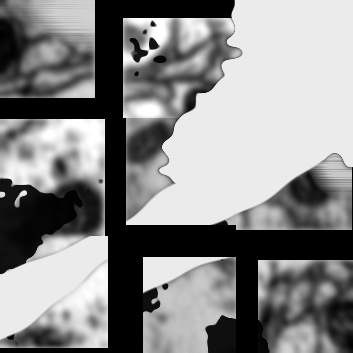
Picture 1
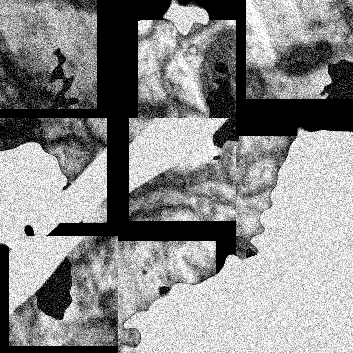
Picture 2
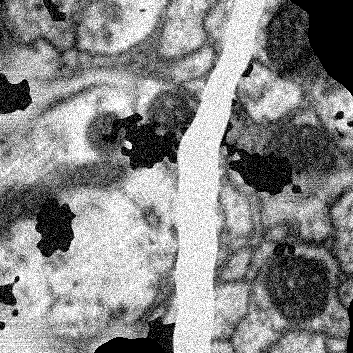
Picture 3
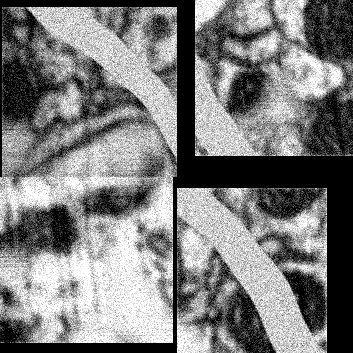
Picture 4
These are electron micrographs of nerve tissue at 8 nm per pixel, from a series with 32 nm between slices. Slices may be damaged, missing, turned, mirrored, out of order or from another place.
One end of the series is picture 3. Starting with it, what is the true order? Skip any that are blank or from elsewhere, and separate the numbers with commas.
3, 4, 1, 2

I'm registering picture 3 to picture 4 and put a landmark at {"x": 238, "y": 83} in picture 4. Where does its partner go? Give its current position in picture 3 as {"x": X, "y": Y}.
{"x": 160, "y": 99}

